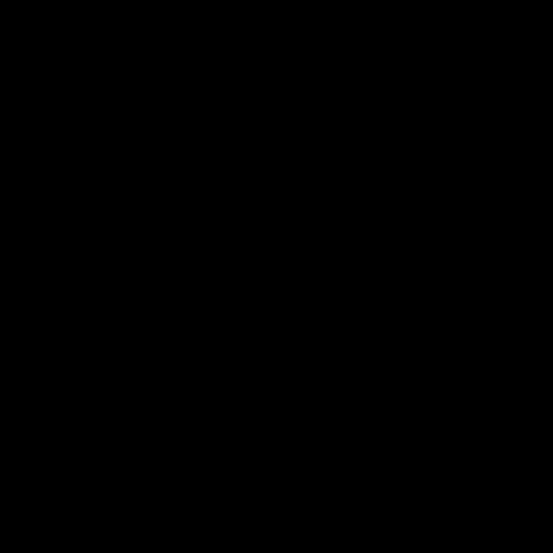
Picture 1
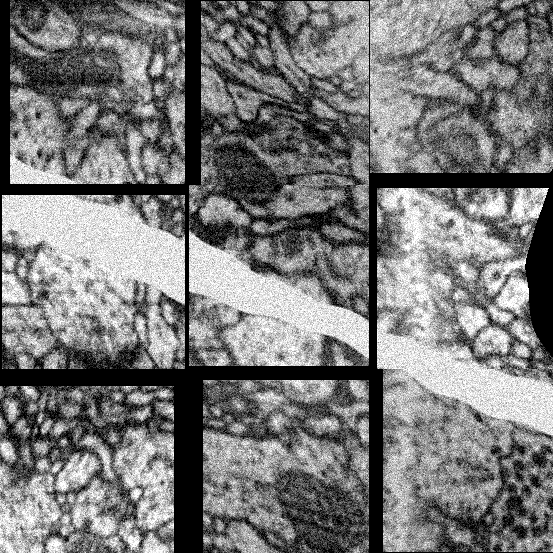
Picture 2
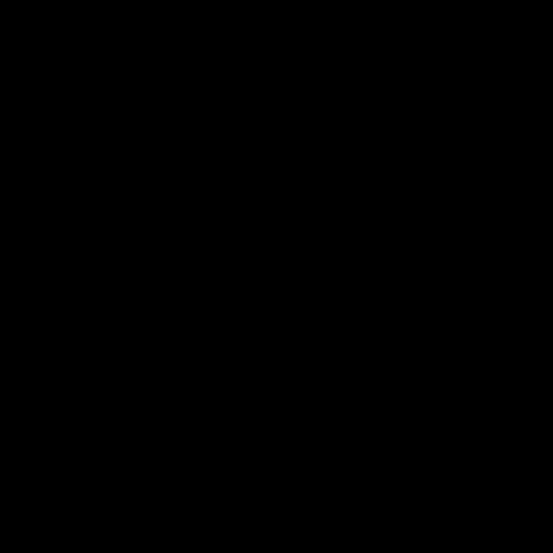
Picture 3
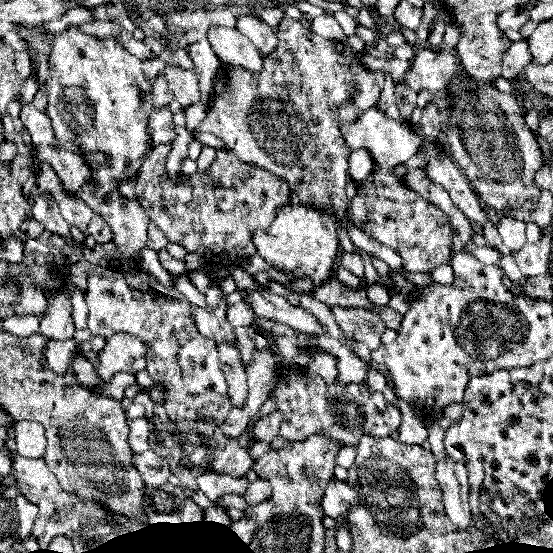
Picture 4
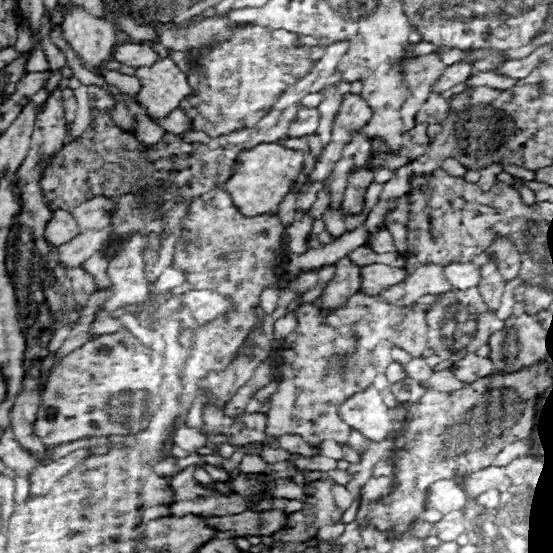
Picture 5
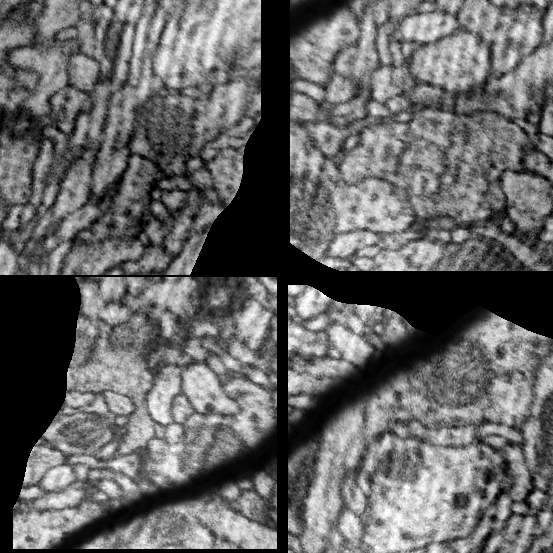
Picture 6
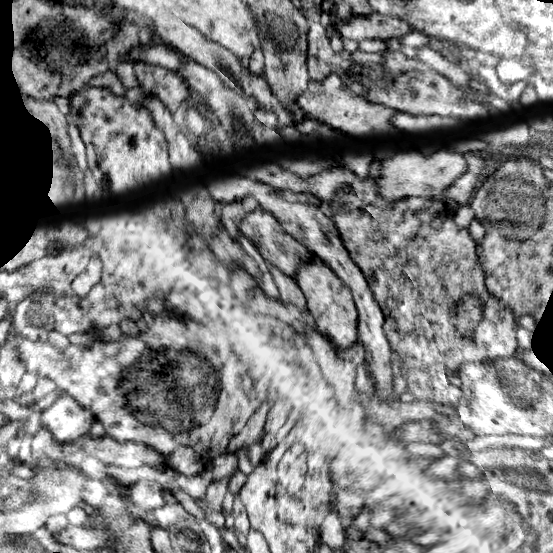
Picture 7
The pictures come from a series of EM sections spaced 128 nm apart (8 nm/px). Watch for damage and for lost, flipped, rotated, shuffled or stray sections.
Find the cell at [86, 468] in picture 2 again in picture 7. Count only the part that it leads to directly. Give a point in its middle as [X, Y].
[66, 421]

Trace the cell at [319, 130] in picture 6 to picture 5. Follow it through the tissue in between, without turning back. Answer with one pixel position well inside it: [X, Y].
[153, 190]

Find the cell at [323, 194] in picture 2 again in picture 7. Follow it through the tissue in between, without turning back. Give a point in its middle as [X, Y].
[413, 175]

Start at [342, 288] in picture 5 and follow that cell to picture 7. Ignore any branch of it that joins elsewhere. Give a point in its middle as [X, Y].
[277, 415]

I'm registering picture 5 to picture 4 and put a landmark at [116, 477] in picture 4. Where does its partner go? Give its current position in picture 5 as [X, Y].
[479, 409]

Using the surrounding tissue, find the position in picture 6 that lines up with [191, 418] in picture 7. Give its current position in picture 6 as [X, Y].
[188, 459]

